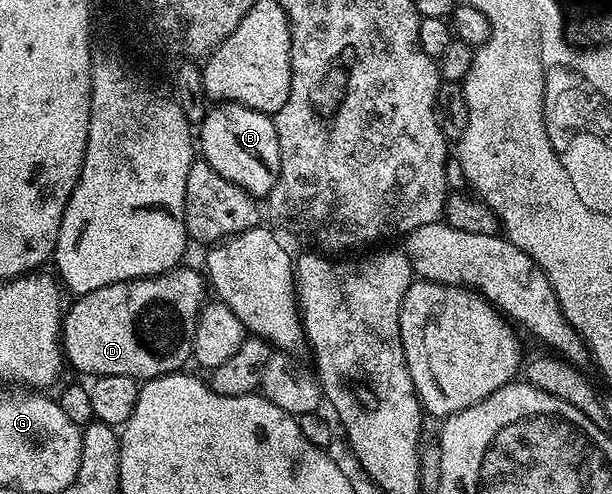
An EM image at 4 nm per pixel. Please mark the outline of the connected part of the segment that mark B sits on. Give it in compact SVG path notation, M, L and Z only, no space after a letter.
M233 101L216 103L204 113L198 125L198 153L222 179L230 179L250 196L267 198L280 174L280 152L275 120Z

